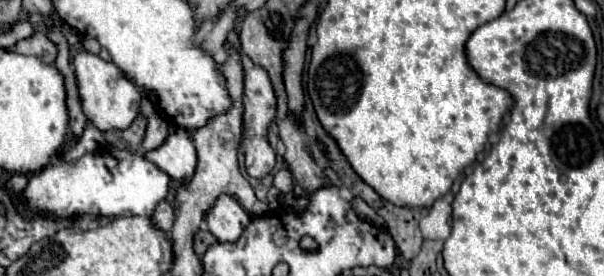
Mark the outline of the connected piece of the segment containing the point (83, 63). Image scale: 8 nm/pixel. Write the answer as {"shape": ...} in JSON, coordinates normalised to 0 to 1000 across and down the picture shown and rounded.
{"shape":[[[134,185],[124,214],[124,279],[127,279],[127,322],[137,380],[137,409],[144,417],[144,438],[154,446],[164,475],[210,467],[220,431],[230,417],[230,359],[233,337],[227,315],[197,257],[194,236],[171,221],[164,199],[154,199],[147,185]]]}

